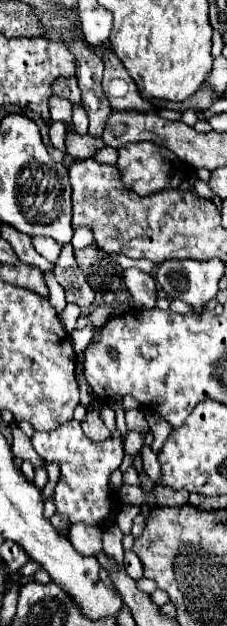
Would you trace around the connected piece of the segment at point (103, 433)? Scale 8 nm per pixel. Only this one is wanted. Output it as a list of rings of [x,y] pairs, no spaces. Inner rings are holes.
[[[95,399],[93,409],[89,409],[87,415],[85,415],[85,419],[81,421],[81,427],[83,427],[85,435],[89,439],[93,439],[93,441],[105,441],[105,439],[111,437],[111,431],[105,427],[105,423],[101,421],[101,415],[99,415],[101,407],[103,407],[103,403]]]

